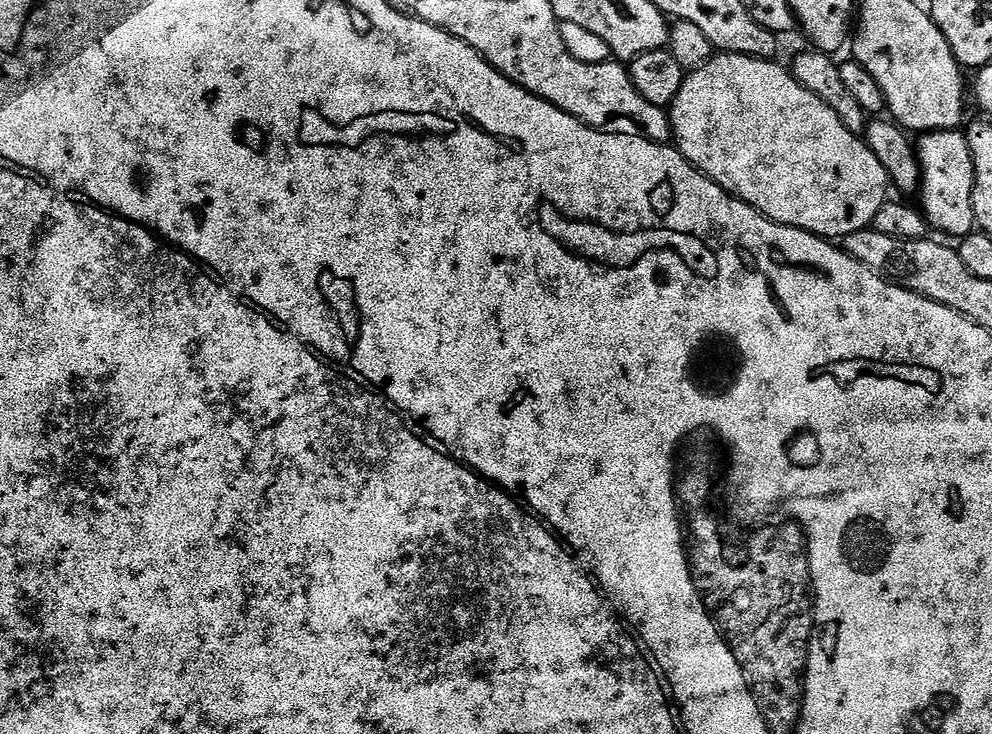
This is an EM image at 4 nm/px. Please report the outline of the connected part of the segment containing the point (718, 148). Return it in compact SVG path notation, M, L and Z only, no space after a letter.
M722 52L713 54L701 68L691 69L685 75L682 90L678 90L678 98L674 98L670 109L672 140L675 148L699 172L704 176L709 176L718 186L722 186L722 190L726 190L734 198L746 202L754 210L758 210L763 216L774 222L785 224L791 228L801 228L814 233L815 236L822 236L824 239L833 242L843 241L845 236L855 232L871 229L874 214L878 214L879 208L890 196L890 181L886 170L882 170L882 162L878 162L878 158L874 158L874 150L870 150L870 146L866 141L857 133L846 130L846 126L842 126L838 114L834 114L834 110L830 110L830 106L826 106L826 102L822 102L822 98L810 94L810 90L806 90L806 86L798 83L785 65L783 68L782 65L775 64L776 62L772 58L759 60L753 56Z

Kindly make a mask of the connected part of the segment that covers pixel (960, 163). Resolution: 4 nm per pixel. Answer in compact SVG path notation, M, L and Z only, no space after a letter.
M953 130L950 132L926 132L919 137L916 148L916 159L920 162L920 191L918 193L919 207L924 219L933 229L945 232L948 236L963 238L976 228L974 222L974 158L970 158L970 146L966 142L964 132Z

